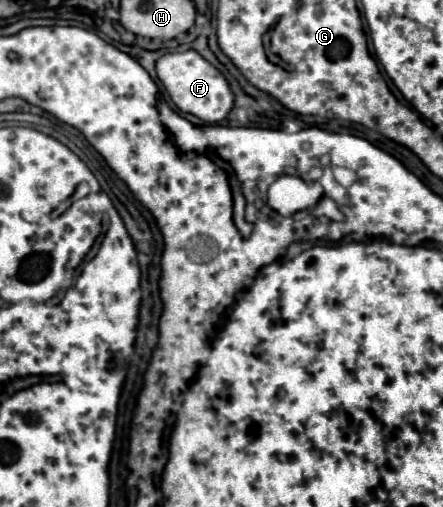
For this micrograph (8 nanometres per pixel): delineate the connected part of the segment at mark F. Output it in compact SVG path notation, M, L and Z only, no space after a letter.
M186 50L186 52L170 52L164 54L158 62L156 62L156 74L160 78L160 82L164 84L164 88L168 90L172 102L176 104L176 108L180 112L186 114L194 114L200 120L214 124L220 122L228 116L228 112L232 110L234 104L234 96L232 90L228 86L228 82L224 80L224 76L210 64L206 62L196 50Z

